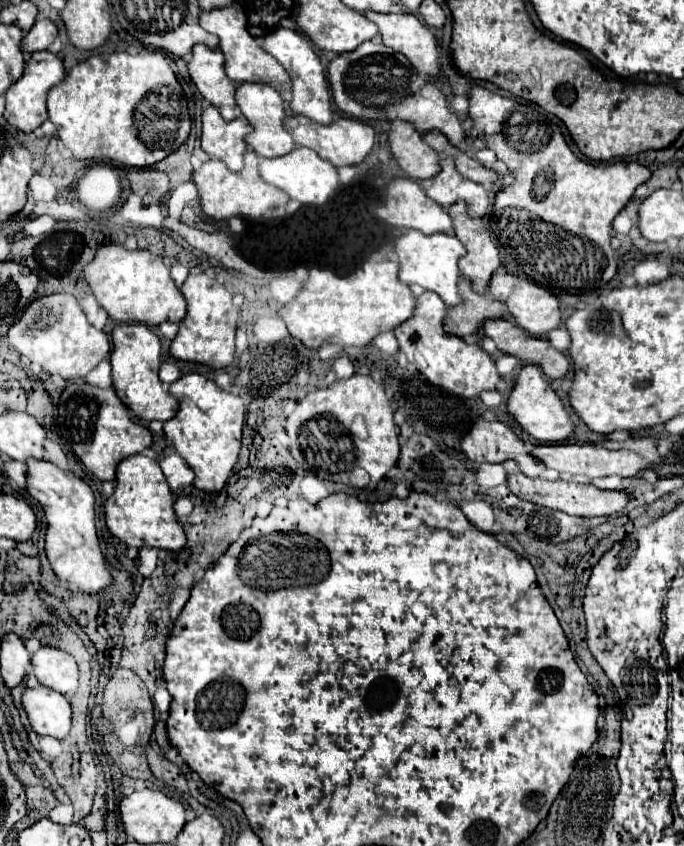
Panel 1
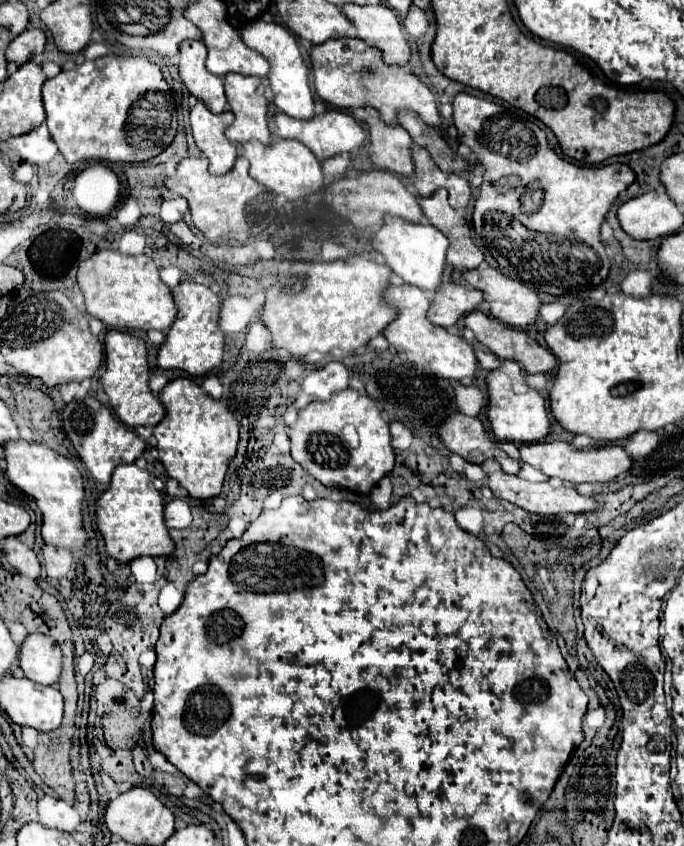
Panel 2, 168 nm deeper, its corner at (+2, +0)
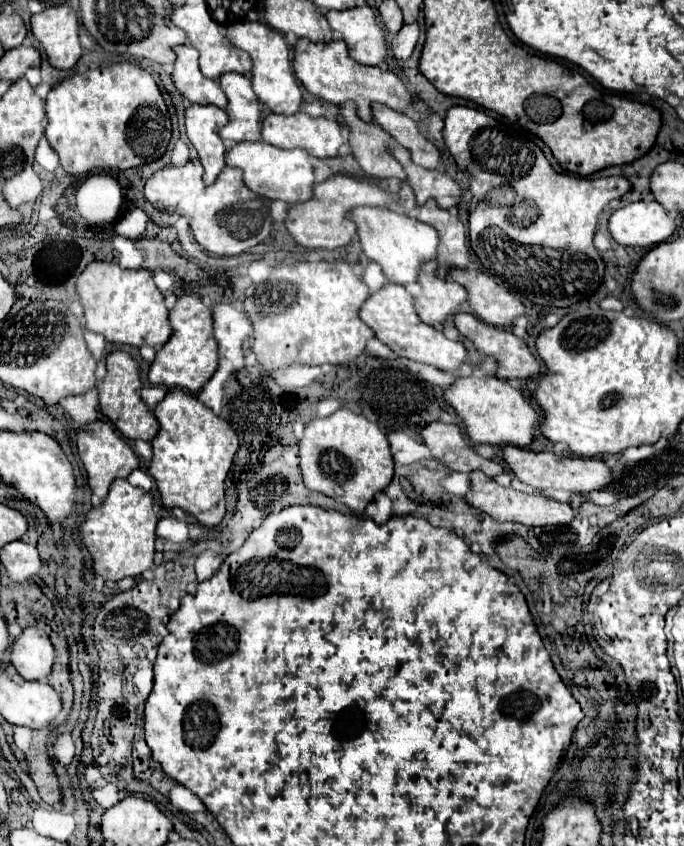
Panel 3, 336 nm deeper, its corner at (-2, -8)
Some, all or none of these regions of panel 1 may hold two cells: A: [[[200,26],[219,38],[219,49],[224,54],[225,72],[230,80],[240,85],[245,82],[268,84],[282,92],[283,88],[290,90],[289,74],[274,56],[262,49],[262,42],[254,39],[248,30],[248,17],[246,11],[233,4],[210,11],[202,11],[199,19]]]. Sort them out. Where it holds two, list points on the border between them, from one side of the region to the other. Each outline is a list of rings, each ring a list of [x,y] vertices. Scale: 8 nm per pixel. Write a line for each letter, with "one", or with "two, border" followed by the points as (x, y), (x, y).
A: one

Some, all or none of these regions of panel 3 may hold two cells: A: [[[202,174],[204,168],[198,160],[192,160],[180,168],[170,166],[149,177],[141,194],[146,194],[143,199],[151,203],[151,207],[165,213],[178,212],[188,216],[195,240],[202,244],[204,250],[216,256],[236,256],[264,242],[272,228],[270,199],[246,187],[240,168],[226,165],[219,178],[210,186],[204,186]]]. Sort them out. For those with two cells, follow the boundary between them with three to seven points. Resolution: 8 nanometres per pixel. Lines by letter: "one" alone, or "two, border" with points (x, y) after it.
A: one

